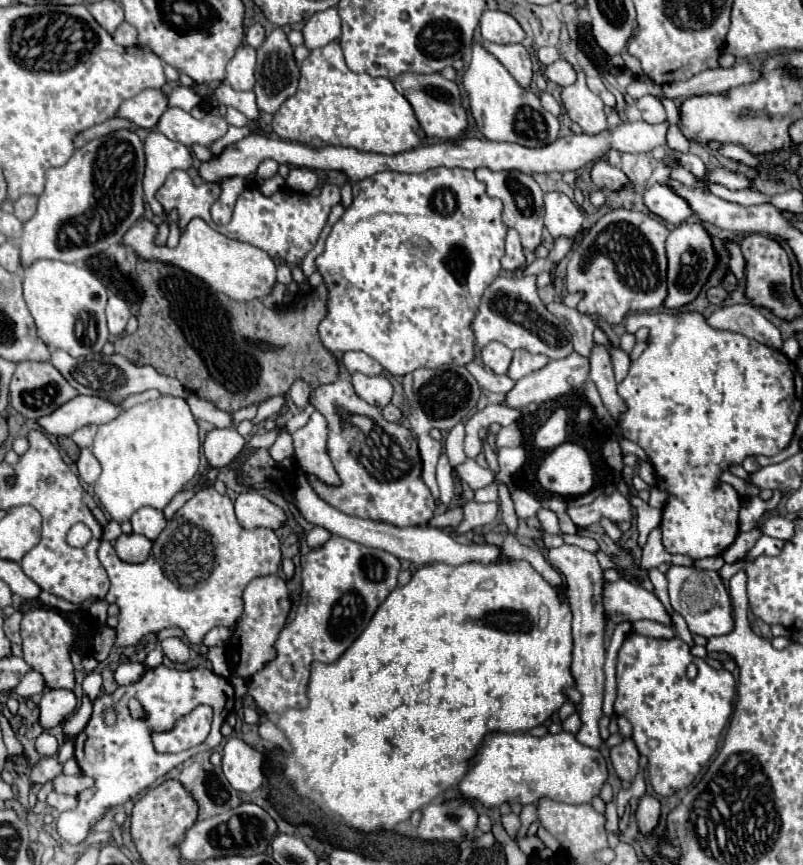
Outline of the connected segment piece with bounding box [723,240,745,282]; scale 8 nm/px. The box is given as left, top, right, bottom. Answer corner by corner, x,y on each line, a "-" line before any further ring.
725,240
723,246
729,252
729,268
731,268
731,272
739,278
739,282
743,282
743,278
745,278
745,262
743,262
739,244
733,242
733,240

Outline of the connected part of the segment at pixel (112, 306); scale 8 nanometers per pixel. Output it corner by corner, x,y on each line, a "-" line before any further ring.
111,296
109,304
107,304
107,324
109,324
109,332
113,336
119,336
125,332
129,316
131,316
131,312
129,312
129,306
125,304
125,300
121,300
119,296

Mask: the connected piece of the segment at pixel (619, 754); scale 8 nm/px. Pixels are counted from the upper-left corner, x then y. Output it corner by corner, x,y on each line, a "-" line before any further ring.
625,738
619,746
611,748
611,762
621,780
633,780
637,776
639,772
637,760
639,760
639,752
631,738

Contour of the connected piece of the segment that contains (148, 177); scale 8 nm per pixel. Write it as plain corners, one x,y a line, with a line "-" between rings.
155,130
149,132
149,136
145,138
145,158
147,158
145,178
143,178
145,198
151,210
159,214
163,212
163,206
155,200
155,192
163,186
171,170
177,170
177,168
187,170
193,164
193,160
187,146
183,146
181,142
173,142

